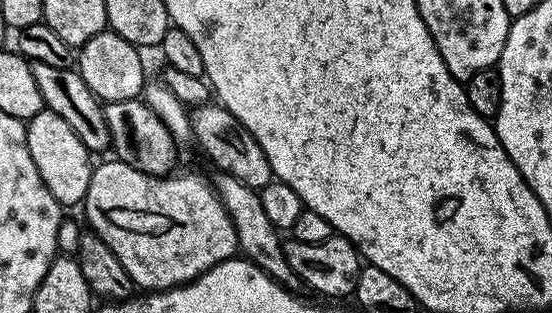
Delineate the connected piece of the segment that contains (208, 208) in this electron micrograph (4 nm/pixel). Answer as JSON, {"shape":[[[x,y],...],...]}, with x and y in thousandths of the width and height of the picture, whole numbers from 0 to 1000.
{"shape":[[[201,511],[190,527],[176,524],[167,543],[159,620],[149,645],[150,703],[156,719],[159,703],[158,728],[174,744],[207,815],[214,815],[214,840],[228,853],[228,879],[236,879],[241,914],[254,920],[255,911],[261,930],[312,923],[429,818],[435,780],[424,712],[379,581],[375,591],[355,553],[321,550],[301,565],[264,559],[221,511]]]}

